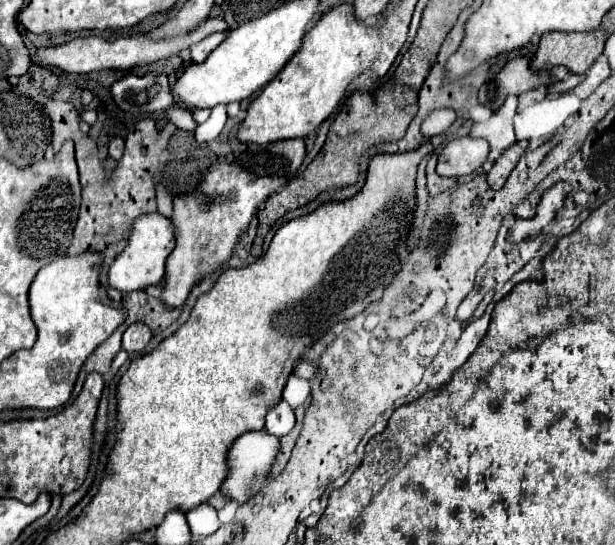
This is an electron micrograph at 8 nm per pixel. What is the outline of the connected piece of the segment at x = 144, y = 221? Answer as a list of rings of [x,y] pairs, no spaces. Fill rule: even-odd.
[[[161,213],[141,215],[133,221],[131,233],[125,249],[117,255],[113,265],[109,267],[109,285],[119,291],[137,291],[149,285],[159,285],[165,277],[165,261],[175,247],[175,235],[171,221]]]

